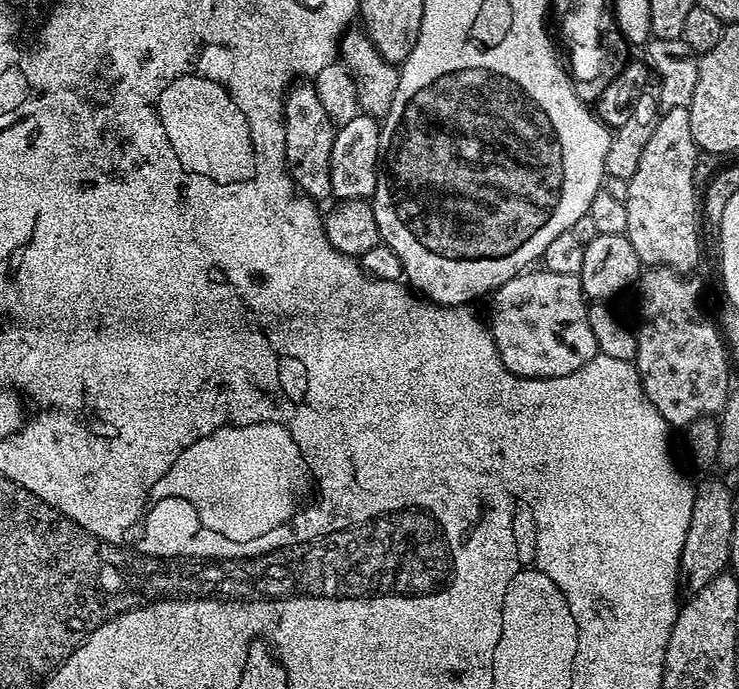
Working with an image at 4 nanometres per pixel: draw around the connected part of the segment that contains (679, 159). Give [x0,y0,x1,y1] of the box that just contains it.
[626,108,702,274]

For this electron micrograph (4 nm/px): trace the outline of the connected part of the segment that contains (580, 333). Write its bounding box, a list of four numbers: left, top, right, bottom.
[490,270,597,380]

